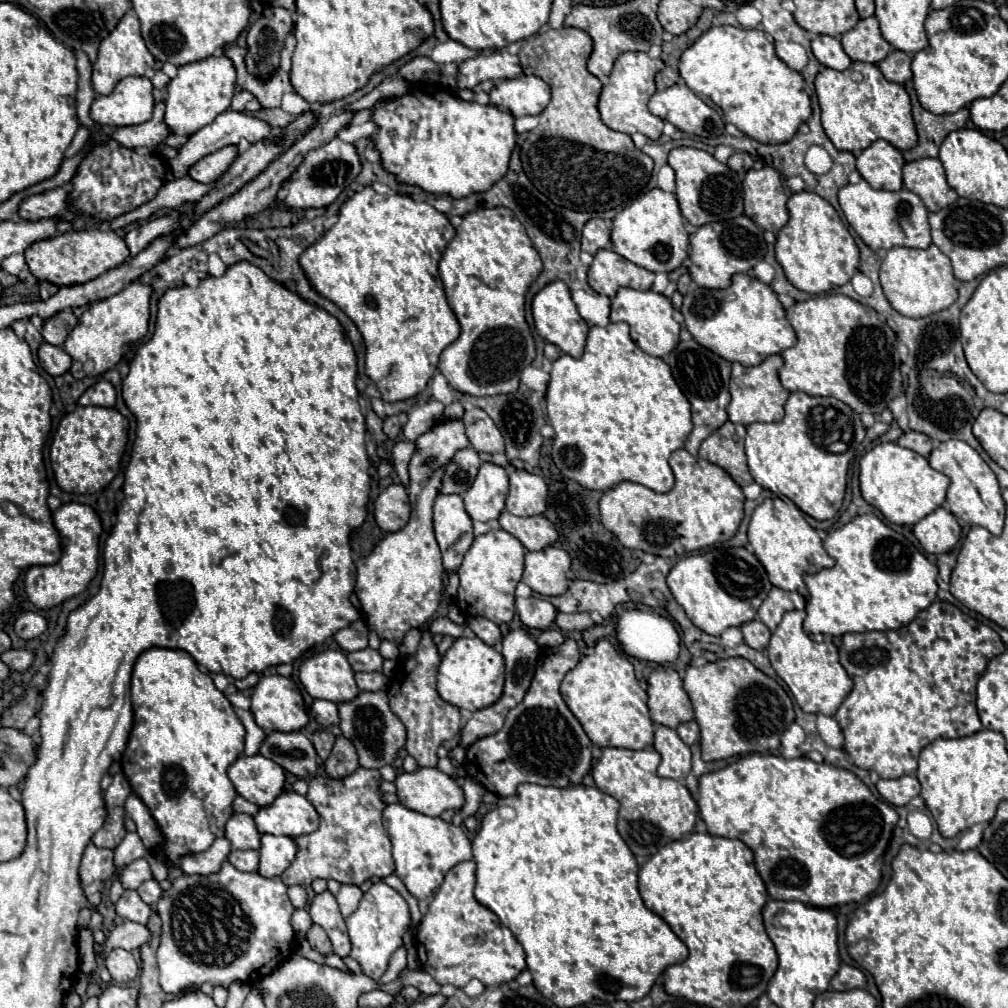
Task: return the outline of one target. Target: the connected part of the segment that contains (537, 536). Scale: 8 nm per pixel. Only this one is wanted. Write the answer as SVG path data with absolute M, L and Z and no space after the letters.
M502 513L498 521L500 527L510 535L514 535L516 539L520 539L520 543L528 551L542 551L558 539L558 531L544 515L516 517L512 513Z

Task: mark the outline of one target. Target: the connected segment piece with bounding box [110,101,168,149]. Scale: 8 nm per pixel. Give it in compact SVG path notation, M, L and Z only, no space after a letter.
M162 101L154 105L154 115L150 121L132 125L132 127L118 127L110 135L110 139L118 141L122 147L128 147L128 149L140 149L140 147L154 149L166 137L168 137L168 127L164 127L164 103Z

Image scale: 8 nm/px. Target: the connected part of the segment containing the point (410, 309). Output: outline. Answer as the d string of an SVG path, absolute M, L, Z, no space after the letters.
M364 187L362 191L354 193L352 199L348 199L338 213L338 221L332 229L328 229L320 241L316 241L314 245L310 245L302 255L300 255L300 267L304 271L304 275L308 277L310 285L326 299L330 299L332 303L336 303L358 327L358 331L364 337L364 345L366 345L366 375L376 383L378 391L382 393L384 401L404 401L410 399L418 393L422 393L426 389L426 383L430 381L430 377L434 375L436 367L438 367L438 357L440 353L452 345L458 337L460 337L460 323L456 319L456 315L452 313L452 309L446 303L446 295L444 295L444 285L442 279L438 275L438 261L442 259L442 253L446 249L446 245L450 243L450 239L456 235L456 229L452 227L452 223L448 221L448 217L440 211L436 211L432 205L424 203L424 201L414 201L406 195L380 195L376 193L372 187Z

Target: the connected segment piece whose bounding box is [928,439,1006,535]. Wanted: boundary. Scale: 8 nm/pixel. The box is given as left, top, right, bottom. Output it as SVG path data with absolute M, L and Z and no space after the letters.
M950 439L940 443L932 453L930 453L930 467L948 475L950 477L950 487L948 487L948 507L950 511L968 525L978 525L988 529L994 535L1000 535L1004 529L1004 517L1006 517L1006 503L1002 499L1002 489L998 485L998 479L994 471L986 465L986 461L964 441L960 439Z

